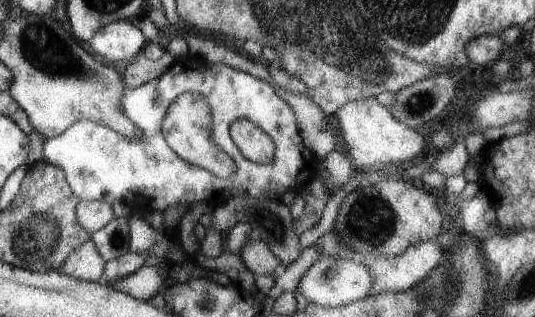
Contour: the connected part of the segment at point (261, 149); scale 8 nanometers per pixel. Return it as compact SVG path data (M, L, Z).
M247 119L236 120L230 133L232 141L246 159L259 162L270 159L275 148L273 141L255 123Z

